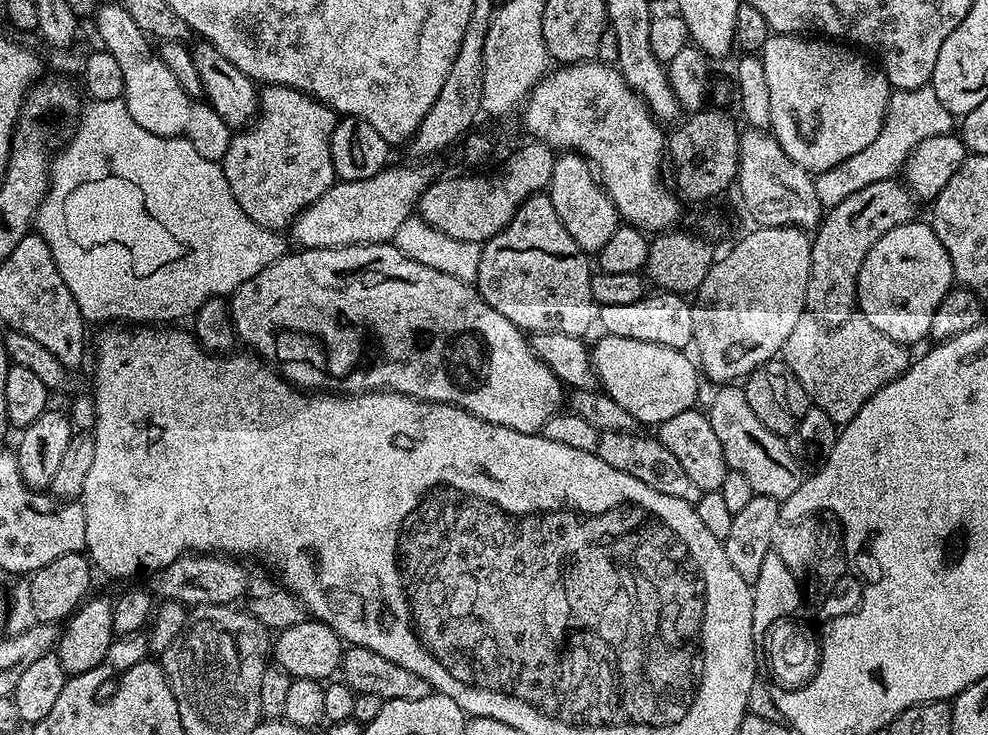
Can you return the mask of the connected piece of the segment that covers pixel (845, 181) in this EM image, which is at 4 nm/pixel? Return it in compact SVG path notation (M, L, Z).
M931 86L893 91L888 98L888 112L884 116L884 125L878 138L874 138L866 150L854 154L854 158L815 177L821 209L838 206L838 202L850 198L850 194L858 194L858 190L866 186L874 186L874 182L893 179L903 169L905 160L916 147L926 142L926 138L949 135L953 131L952 123L952 112L946 110L942 102L938 102L938 94L934 94Z

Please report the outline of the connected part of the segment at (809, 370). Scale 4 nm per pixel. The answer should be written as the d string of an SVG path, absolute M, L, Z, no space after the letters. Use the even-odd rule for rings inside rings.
M853 314L840 324L825 324L816 316L801 316L794 334L786 338L782 359L790 366L794 378L802 382L809 401L826 410L837 426L851 422L854 414L862 410L865 402L882 386L894 382L905 372L910 363L909 349L882 334L878 326L870 326L866 317Z

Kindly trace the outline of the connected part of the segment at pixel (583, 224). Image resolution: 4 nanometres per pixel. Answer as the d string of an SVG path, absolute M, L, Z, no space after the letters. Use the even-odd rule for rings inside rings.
M571 150L556 156L552 180L548 183L546 195L550 198L550 202L554 202L554 211L558 213L558 218L562 218L562 226L566 226L570 238L574 238L574 242L578 242L578 246L583 252L598 254L602 250L602 246L606 246L606 241L614 235L614 230L621 227L622 221L618 210L612 199L608 197L608 191L600 183L592 165Z

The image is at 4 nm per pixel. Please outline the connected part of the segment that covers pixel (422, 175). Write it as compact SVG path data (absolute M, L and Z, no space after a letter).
M407 162L397 168L386 166L374 178L340 180L318 202L302 210L290 233L301 249L344 248L347 244L382 244L396 239L398 226L417 211L420 195L433 183L434 175L420 162Z

